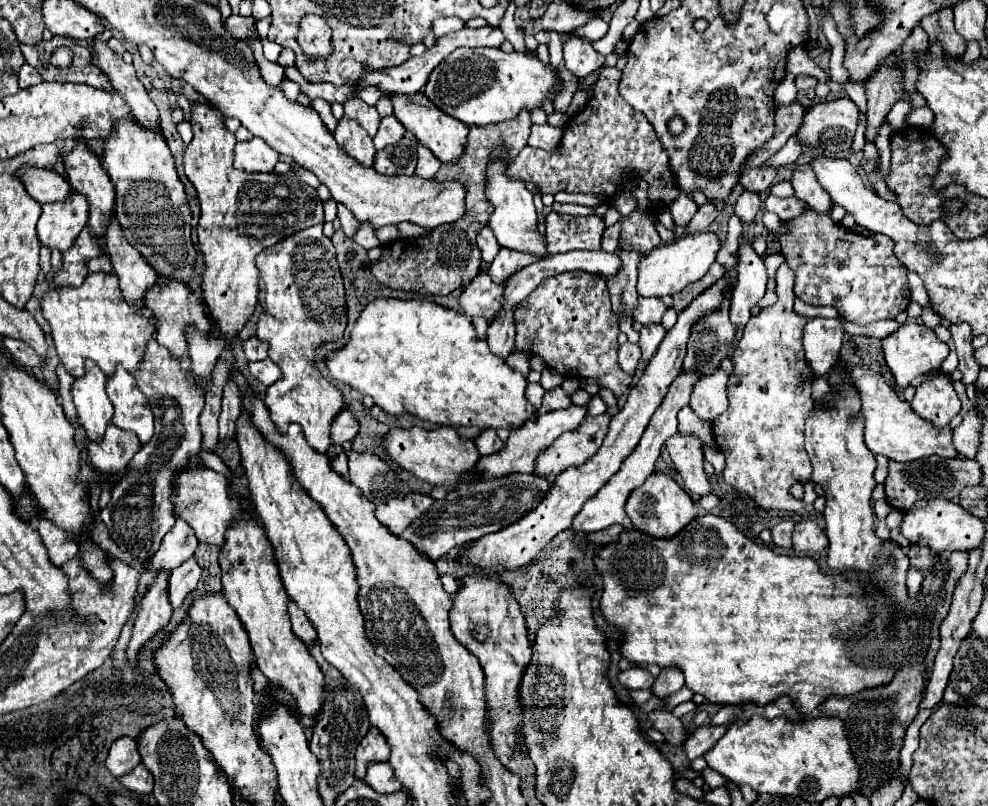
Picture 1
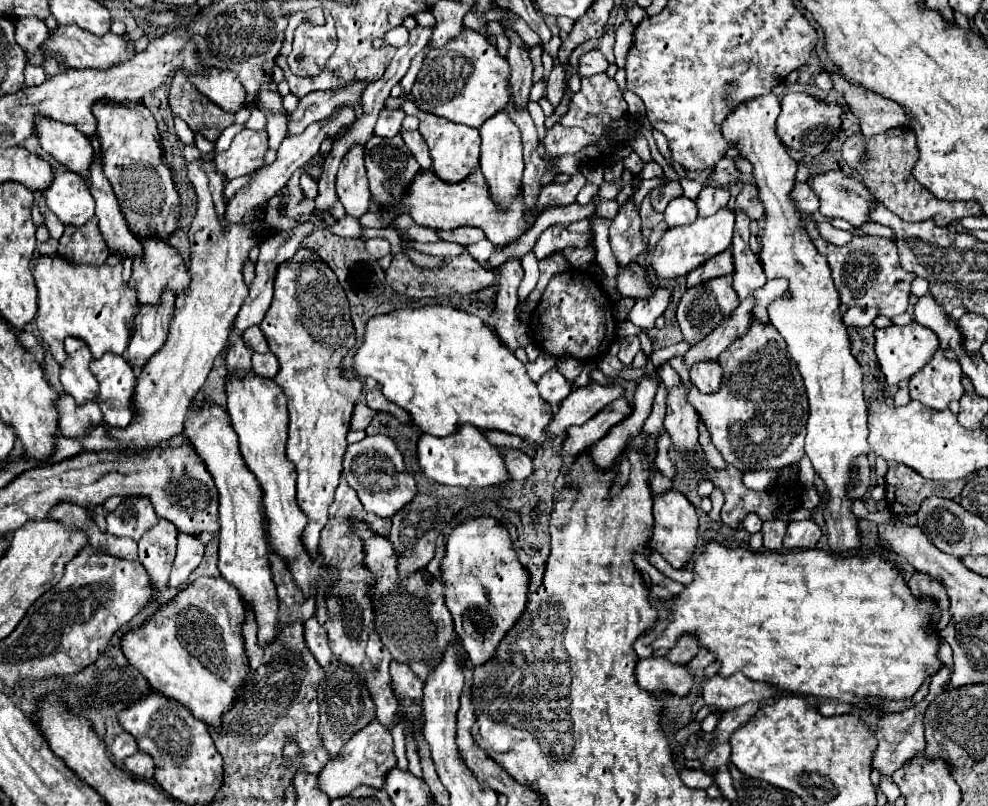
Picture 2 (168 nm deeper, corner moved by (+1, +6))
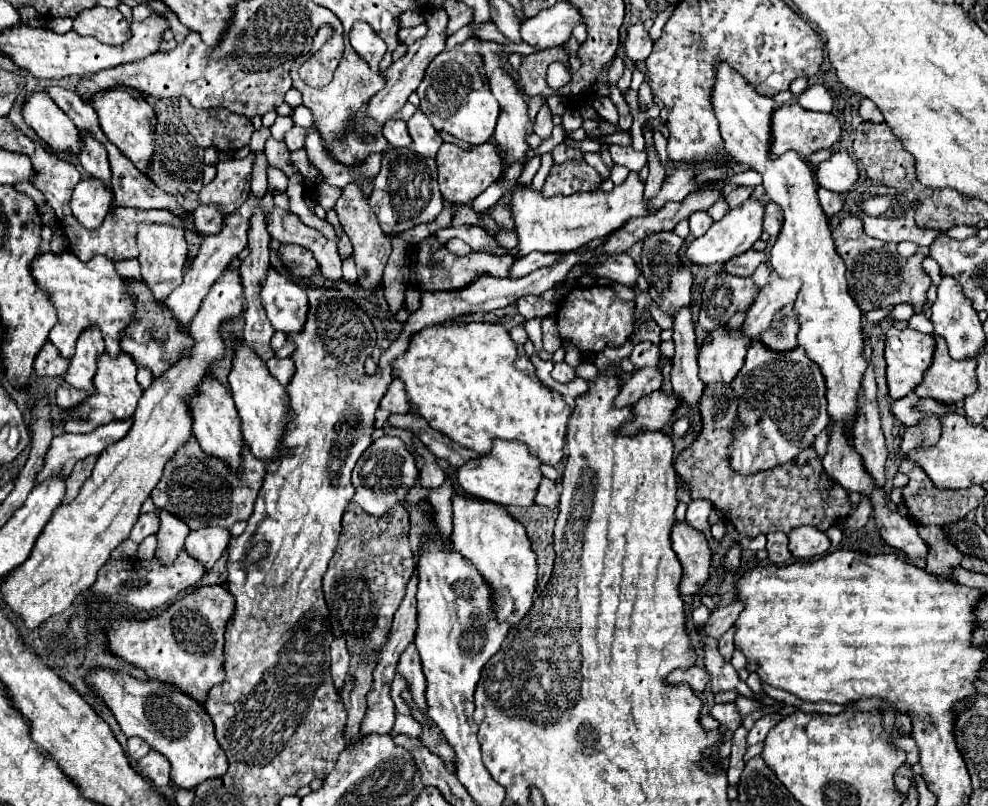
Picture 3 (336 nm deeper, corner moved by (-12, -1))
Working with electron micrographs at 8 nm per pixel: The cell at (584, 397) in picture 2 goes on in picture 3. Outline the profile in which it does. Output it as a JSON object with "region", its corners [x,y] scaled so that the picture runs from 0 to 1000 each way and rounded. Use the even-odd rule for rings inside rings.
{"region":[[[649,457],[643,459],[643,464],[637,469],[637,474],[633,474],[622,494],[622,504],[631,506],[631,504],[641,504],[647,494],[663,486],[669,481],[671,467],[669,459],[665,457]]]}

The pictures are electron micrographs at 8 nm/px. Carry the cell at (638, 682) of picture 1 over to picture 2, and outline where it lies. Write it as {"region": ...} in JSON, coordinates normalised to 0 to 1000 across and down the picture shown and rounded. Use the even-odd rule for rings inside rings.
{"region":[[[674,815],[648,818],[644,842],[646,850],[658,860],[682,860],[686,865],[692,865],[702,845],[694,825],[682,825]]]}

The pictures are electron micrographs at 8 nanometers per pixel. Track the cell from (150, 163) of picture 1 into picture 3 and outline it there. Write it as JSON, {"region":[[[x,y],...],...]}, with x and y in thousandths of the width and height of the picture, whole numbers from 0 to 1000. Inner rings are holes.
{"region":[[[120,107],[120,109],[108,112],[108,114],[96,117],[92,124],[92,132],[98,136],[100,154],[102,154],[102,161],[106,164],[106,169],[122,186],[124,194],[129,194],[139,206],[141,213],[147,216],[147,211],[151,211],[151,199],[157,191],[155,166],[157,166],[157,156],[159,156],[159,144],[155,139],[155,134],[149,129],[149,124],[139,112]]]}

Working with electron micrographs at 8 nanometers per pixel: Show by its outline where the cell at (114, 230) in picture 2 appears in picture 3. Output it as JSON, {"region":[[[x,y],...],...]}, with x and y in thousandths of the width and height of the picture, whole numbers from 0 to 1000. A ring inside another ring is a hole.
{"region":[[[82,166],[86,181],[80,191],[80,201],[86,213],[90,213],[94,221],[106,226],[106,231],[112,236],[112,211],[110,211],[110,199],[108,199],[108,186],[104,184],[102,176],[96,171]]]}

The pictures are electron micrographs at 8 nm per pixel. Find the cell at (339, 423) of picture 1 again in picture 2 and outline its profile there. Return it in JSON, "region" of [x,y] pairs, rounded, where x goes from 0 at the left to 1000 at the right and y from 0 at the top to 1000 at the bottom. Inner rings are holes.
{"region":[[[362,498],[360,500],[360,507],[358,507],[358,515],[356,515],[356,535],[364,535],[364,532],[370,532],[372,525],[381,517],[383,510],[377,510],[368,498]]]}

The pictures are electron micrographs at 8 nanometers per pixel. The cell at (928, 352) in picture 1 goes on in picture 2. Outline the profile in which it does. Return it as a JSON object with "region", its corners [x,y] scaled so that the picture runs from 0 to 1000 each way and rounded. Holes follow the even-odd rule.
{"region":[[[923,398],[915,406],[901,403],[901,406],[895,406],[895,408],[887,408],[885,418],[887,418],[889,453],[891,453],[891,460],[895,463],[897,473],[899,473],[899,478],[909,478],[915,470],[921,470],[927,460],[931,460],[943,445],[943,440],[951,431],[947,413],[939,411],[939,406],[935,406],[927,398]]]}

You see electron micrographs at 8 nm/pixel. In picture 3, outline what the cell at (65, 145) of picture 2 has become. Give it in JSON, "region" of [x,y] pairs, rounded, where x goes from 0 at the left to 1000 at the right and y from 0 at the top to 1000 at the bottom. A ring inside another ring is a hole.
{"region":[[[46,114],[27,119],[23,129],[23,146],[54,186],[70,189],[76,196],[82,191],[84,176],[78,156]]]}

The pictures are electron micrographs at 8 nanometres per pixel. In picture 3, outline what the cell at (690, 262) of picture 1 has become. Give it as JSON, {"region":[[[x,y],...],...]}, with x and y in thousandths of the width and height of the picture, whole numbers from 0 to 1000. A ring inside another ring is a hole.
{"region":[[[758,246],[752,256],[738,261],[728,275],[722,275],[722,280],[707,295],[703,295],[697,305],[693,318],[699,323],[699,328],[703,330],[716,330],[716,328],[724,328],[724,325],[738,325],[740,320],[756,313],[770,293],[772,283],[772,253],[766,246]]]}

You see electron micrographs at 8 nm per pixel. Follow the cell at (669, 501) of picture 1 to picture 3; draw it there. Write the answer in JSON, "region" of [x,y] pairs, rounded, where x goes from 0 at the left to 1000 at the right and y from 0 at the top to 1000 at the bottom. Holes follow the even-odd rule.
{"region":[[[683,648],[679,660],[679,677],[691,702],[689,717],[689,737],[703,737],[718,715],[720,702],[720,682],[712,660],[703,658],[695,648]]]}

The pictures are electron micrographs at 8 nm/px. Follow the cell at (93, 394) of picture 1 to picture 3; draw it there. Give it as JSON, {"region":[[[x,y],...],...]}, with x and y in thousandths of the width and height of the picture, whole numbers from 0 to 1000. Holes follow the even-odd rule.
{"region":[[[90,407],[78,422],[76,442],[72,444],[70,459],[66,464],[66,474],[78,484],[86,484],[88,489],[94,486],[94,467],[98,462],[98,444],[106,437],[104,417],[100,407]]]}

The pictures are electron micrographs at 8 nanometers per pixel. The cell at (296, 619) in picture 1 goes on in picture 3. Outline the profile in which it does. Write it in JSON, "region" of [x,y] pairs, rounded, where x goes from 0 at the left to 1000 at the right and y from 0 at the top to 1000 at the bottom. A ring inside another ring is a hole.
{"region":[[[339,792],[337,799],[335,799],[335,839],[337,839],[339,854],[347,851],[349,836],[353,831],[353,819],[355,819],[355,811],[351,809],[349,794],[347,792]]]}

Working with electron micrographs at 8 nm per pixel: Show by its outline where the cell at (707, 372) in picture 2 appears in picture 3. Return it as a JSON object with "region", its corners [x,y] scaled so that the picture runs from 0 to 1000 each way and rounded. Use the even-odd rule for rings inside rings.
{"region":[[[726,407],[720,412],[707,437],[707,469],[714,476],[740,476],[752,454],[758,427],[760,422],[748,409],[734,412],[732,407]]]}

